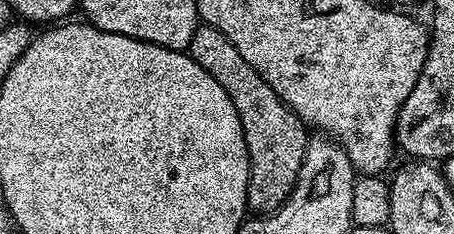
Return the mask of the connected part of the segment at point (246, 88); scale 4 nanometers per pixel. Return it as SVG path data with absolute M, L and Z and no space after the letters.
M202 23L191 34L188 54L231 98L235 114L243 126L243 138L249 151L249 185L247 186L247 208L253 214L268 214L280 206L291 194L303 166L305 147L311 136L306 125L281 101L279 94L271 90L258 72L243 59L243 54L227 42L227 38L210 24Z

